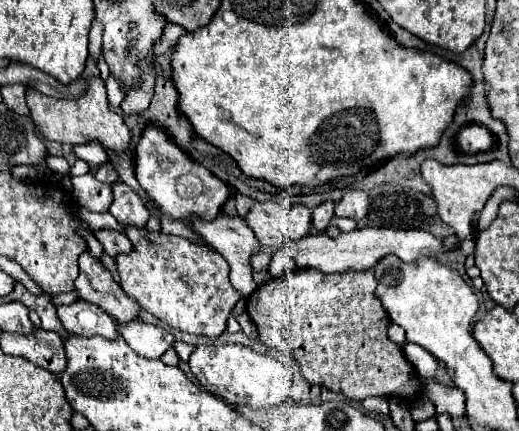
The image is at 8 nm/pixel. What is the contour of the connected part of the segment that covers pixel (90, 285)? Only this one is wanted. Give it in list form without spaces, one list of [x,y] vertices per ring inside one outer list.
[[[86,248],[80,254],[80,276],[76,278],[76,294],[80,300],[98,304],[116,322],[138,320],[138,304],[132,300],[120,284],[114,282],[102,260],[96,260]]]

